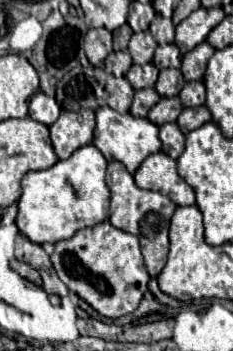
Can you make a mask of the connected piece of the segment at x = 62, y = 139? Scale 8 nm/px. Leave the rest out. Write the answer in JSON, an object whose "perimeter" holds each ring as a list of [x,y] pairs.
{"perimeter":[[[63,111],[49,131],[55,155],[59,159],[67,159],[75,149],[91,143],[95,131],[95,111]]]}

